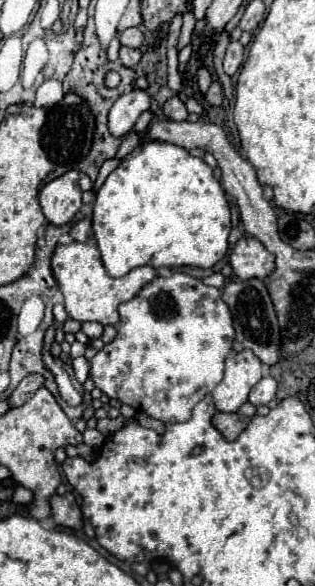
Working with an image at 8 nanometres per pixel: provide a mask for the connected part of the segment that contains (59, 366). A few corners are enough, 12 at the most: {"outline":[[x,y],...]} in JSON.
{"outline":[[55,327],[45,333],[43,361],[55,375],[61,399],[67,405],[83,401],[71,367],[53,359],[49,345],[55,339]]}

